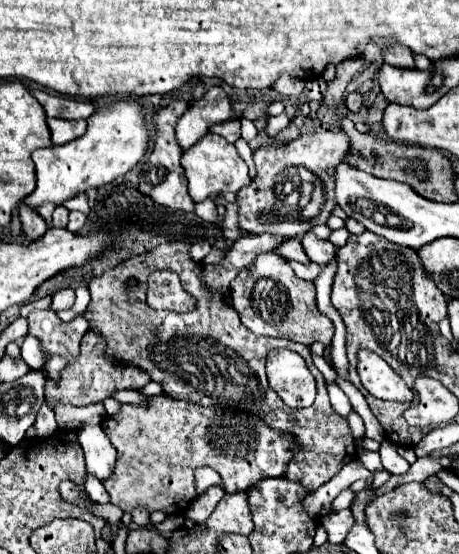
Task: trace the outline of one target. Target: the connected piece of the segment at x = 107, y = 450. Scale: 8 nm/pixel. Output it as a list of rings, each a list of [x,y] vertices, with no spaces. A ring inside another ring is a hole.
[[[81,424],[77,428],[77,438],[85,454],[87,472],[95,474],[99,480],[107,478],[115,466],[115,448],[109,442],[101,424]]]

